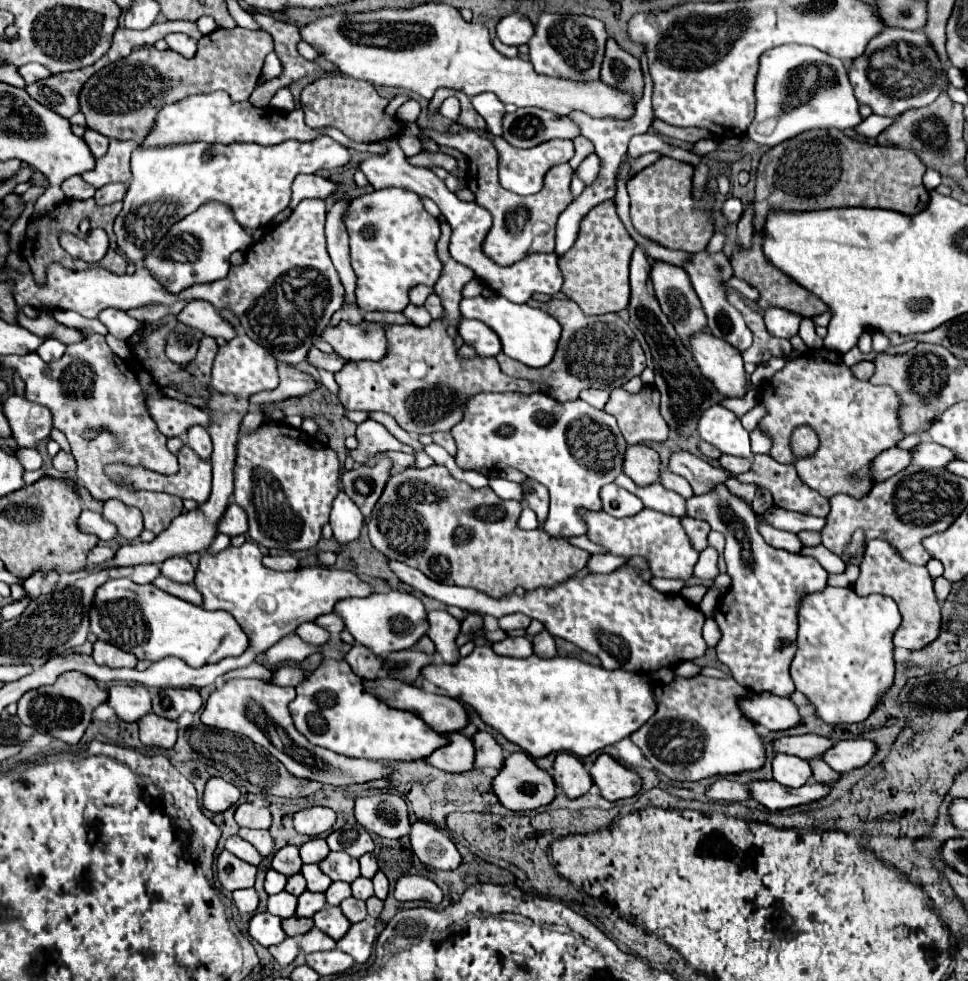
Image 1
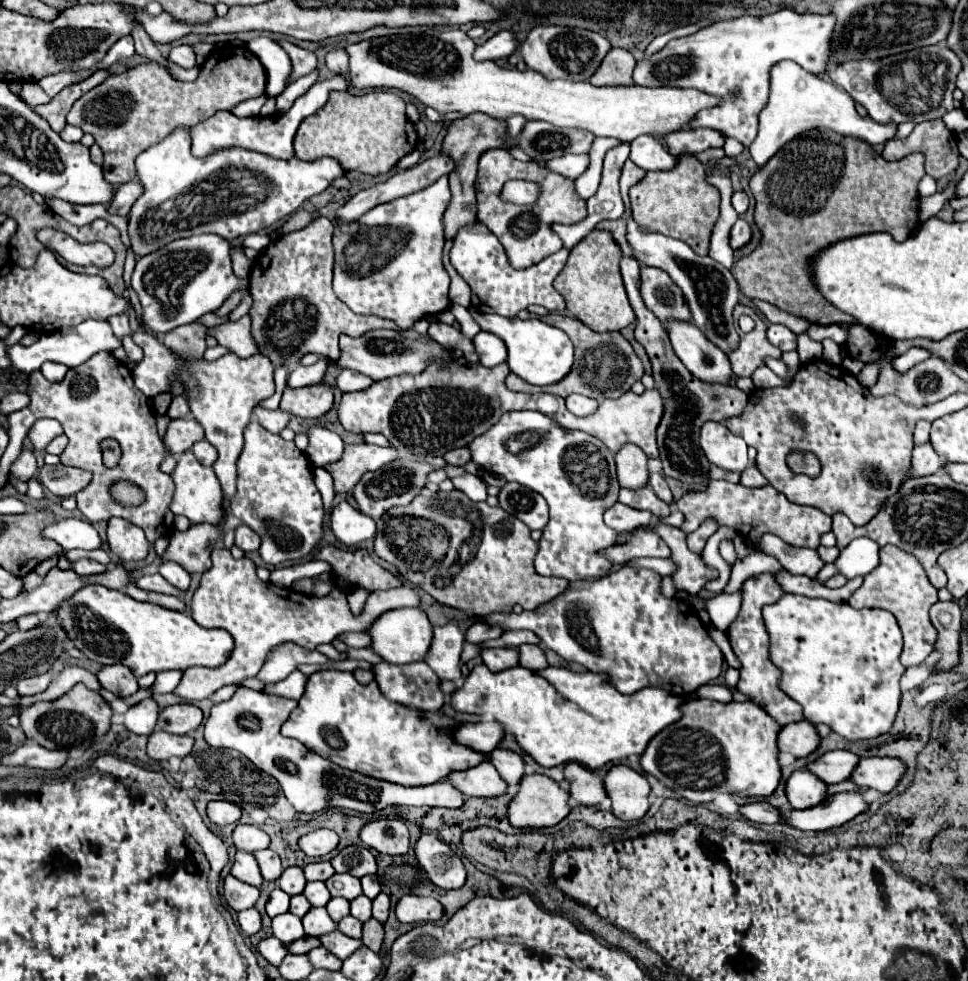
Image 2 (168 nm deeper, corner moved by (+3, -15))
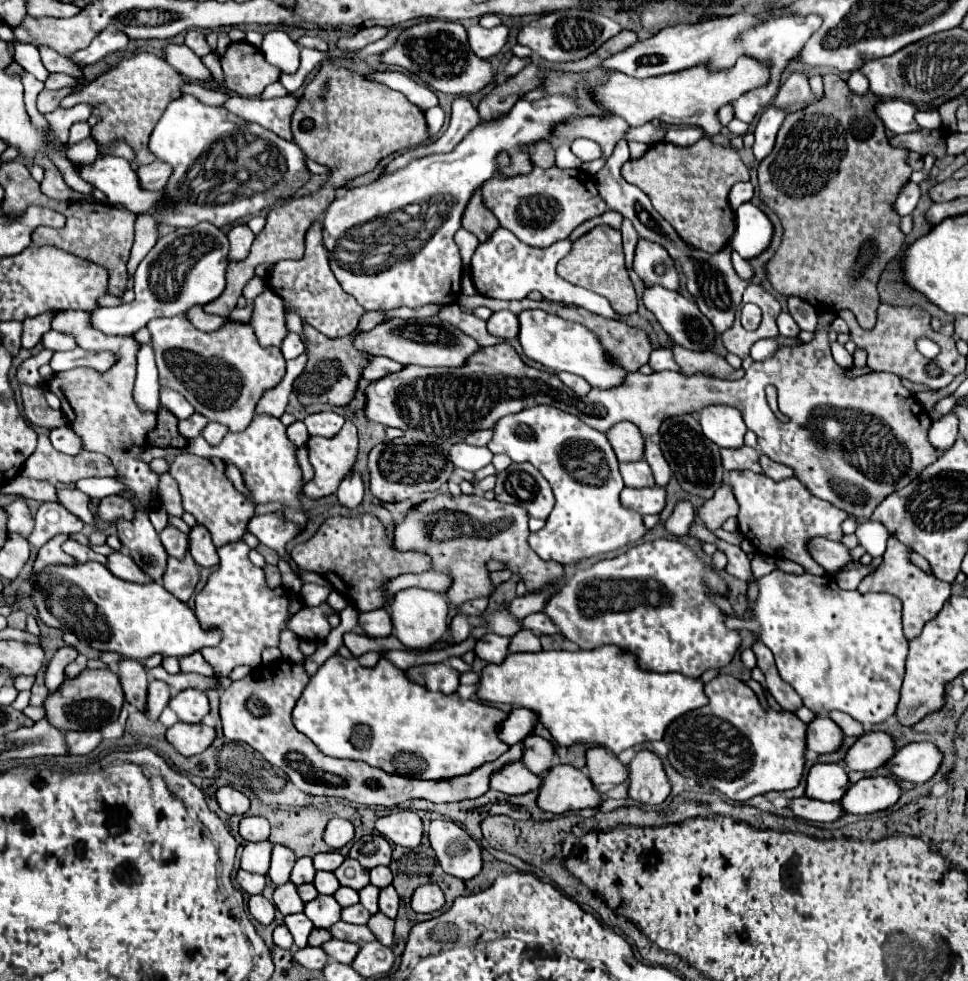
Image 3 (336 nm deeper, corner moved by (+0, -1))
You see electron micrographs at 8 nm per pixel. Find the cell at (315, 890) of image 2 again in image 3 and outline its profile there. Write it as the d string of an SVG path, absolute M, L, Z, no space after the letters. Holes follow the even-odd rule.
M317 871L313 885L323 895L333 895L341 887L339 881L337 881L337 877L335 877L335 873L327 873L327 871Z

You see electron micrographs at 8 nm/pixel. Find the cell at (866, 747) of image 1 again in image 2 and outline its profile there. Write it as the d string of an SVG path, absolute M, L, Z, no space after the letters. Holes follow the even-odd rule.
M862 757L854 767L850 781L858 787L872 787L880 793L888 793L896 787L904 773L904 765L892 757Z

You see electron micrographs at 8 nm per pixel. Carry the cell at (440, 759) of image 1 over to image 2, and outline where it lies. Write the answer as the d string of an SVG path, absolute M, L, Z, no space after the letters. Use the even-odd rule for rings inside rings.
M488 761L478 763L466 771L452 771L446 781L468 797L494 797L506 791L506 783Z

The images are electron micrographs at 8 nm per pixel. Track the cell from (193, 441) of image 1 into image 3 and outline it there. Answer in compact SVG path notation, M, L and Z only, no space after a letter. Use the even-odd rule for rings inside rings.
M209 423L205 429L203 429L203 437L211 443L211 445L217 445L223 441L223 437L227 435L227 427L221 425L221 423Z

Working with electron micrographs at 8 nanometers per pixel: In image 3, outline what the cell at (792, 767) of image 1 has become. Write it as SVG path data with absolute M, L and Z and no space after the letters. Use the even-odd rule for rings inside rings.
M817 763L807 777L807 797L817 801L841 801L849 789L849 777L839 763Z

